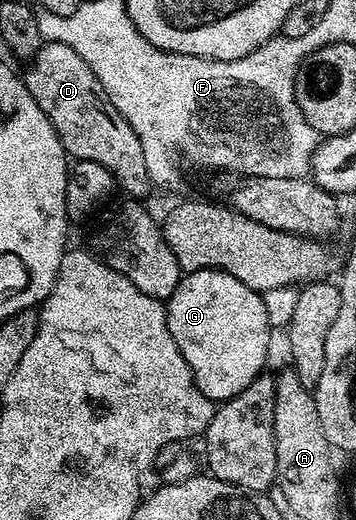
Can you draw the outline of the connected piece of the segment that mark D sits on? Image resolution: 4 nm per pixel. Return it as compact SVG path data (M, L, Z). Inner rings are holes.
M43 43L28 67L30 69L24 72L26 88L32 98L36 98L36 106L44 110L48 122L52 122L67 157L104 166L114 177L115 185L130 195L127 197L142 198L138 196L148 195L152 181L148 166L144 164L140 138L132 126L128 126L124 114L120 114L120 110L108 102L108 94L104 94L100 78L88 70L88 62L84 62L76 50L68 50L68 46Z

